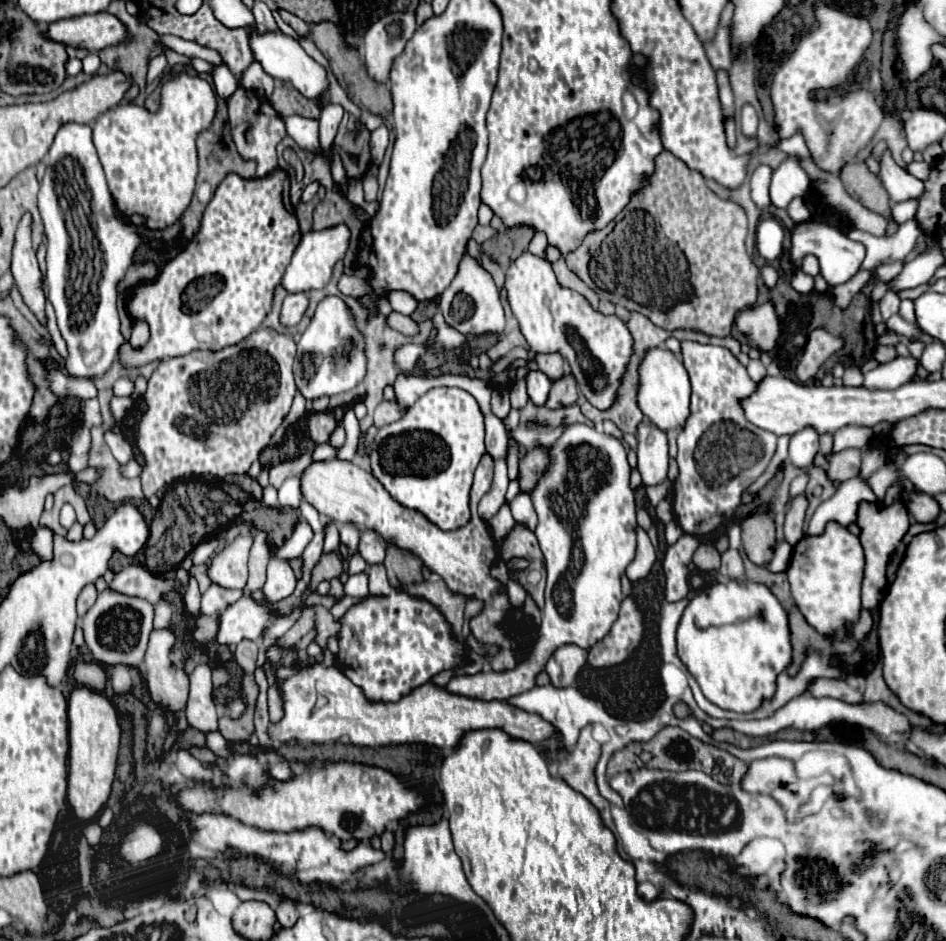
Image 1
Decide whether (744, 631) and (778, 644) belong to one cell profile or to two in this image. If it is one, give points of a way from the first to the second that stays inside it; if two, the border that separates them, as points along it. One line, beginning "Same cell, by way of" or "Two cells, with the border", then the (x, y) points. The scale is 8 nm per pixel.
Same cell, by way of (761, 636)

